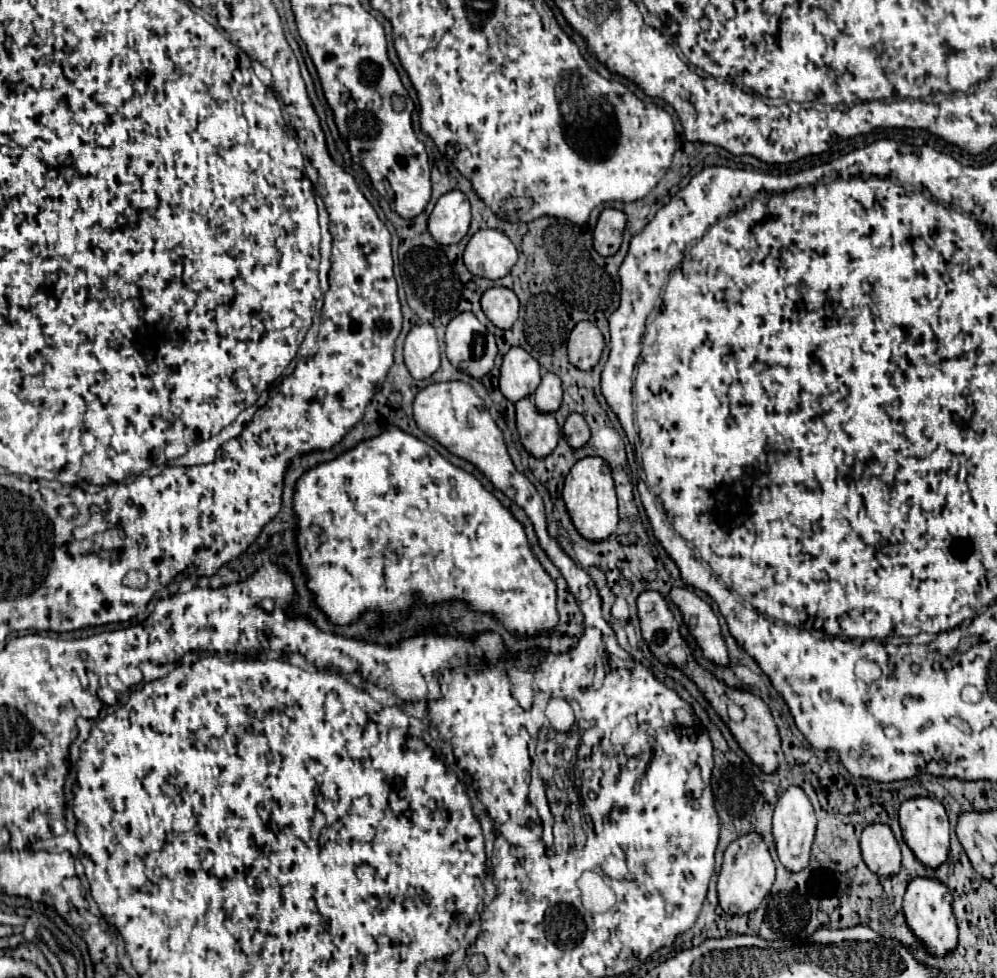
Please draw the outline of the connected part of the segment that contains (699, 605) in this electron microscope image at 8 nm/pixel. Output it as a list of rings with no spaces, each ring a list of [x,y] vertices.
[[[673,588],[669,596],[679,606],[683,620],[685,620],[691,636],[703,648],[705,658],[713,660],[719,666],[727,666],[729,658],[727,658],[725,640],[721,636],[719,620],[713,614],[711,606],[687,588]]]

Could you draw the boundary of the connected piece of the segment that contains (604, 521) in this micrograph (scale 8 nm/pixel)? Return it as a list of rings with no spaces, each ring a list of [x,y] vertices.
[[[587,456],[581,458],[571,472],[565,478],[563,488],[563,500],[567,504],[567,512],[575,524],[575,528],[581,532],[587,540],[605,540],[609,534],[615,532],[617,526],[617,496],[615,496],[615,484],[611,476],[609,464],[599,456]]]

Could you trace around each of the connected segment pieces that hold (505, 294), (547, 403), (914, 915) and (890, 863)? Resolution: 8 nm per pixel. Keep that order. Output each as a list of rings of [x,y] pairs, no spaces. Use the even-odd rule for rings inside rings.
[[[493,286],[483,292],[481,296],[481,308],[487,314],[487,318],[497,326],[497,328],[511,328],[517,320],[519,314],[519,298],[515,296],[513,290],[503,288],[503,286]]]
[[[547,372],[537,386],[533,394],[533,402],[541,412],[557,412],[561,406],[563,398],[563,388],[561,388],[561,378],[553,372]]]
[[[917,876],[907,886],[905,900],[903,900],[903,912],[905,912],[907,924],[909,924],[911,932],[919,940],[923,940],[925,946],[929,948],[929,952],[935,956],[947,954],[949,950],[953,950],[953,946],[957,946],[957,924],[955,924],[951,904],[953,904],[953,896],[951,896],[947,884],[941,880]]]
[[[869,824],[861,834],[863,860],[879,876],[893,876],[901,870],[901,848],[889,824]]]

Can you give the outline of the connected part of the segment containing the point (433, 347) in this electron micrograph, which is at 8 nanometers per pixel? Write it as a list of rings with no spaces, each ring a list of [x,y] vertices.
[[[417,324],[405,338],[405,364],[413,378],[429,378],[439,368],[439,340],[431,324]]]

